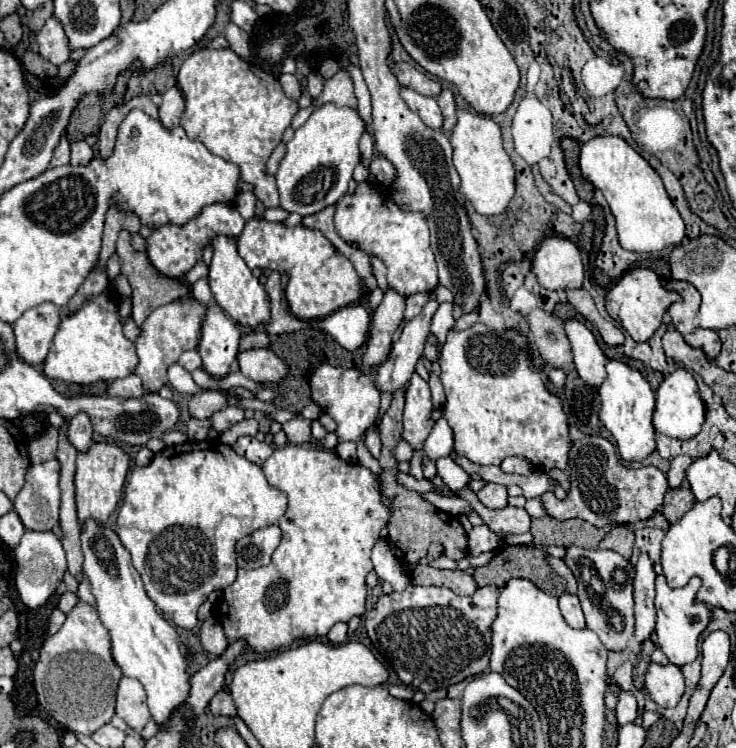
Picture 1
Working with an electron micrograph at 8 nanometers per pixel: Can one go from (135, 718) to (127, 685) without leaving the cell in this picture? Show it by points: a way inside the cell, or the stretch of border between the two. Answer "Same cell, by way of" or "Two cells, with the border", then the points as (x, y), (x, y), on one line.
Same cell, by way of (127, 702)

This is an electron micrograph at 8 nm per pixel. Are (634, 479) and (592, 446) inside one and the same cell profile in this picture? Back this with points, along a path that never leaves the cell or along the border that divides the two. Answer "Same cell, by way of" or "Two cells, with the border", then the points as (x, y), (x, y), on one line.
Same cell, by way of (609, 470)

